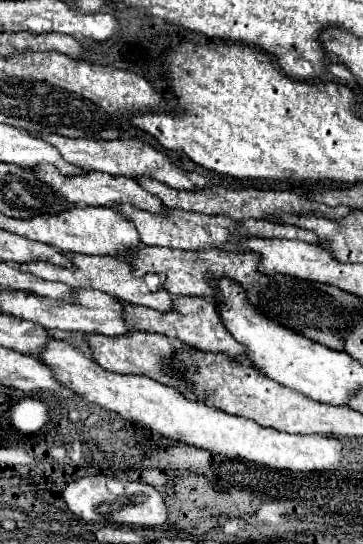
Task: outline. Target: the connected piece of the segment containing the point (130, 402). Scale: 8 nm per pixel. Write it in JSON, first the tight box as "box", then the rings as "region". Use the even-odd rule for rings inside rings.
{"box":[38,340,342,472],"region":[[[50,340],[46,344],[46,352],[38,356],[52,372],[60,384],[66,388],[74,388],[78,396],[84,400],[98,404],[106,410],[114,410],[128,420],[136,420],[166,438],[180,440],[214,454],[224,456],[240,456],[250,462],[258,462],[264,466],[272,466],[278,470],[292,470],[292,472],[310,472],[310,470],[330,470],[340,468],[342,460],[342,442],[328,436],[302,436],[302,434],[288,434],[274,428],[264,428],[254,420],[240,418],[226,414],[222,410],[214,410],[206,404],[192,402],[180,396],[178,390],[164,386],[148,376],[140,374],[118,374],[108,372],[84,352],[68,344],[66,340]]]}

